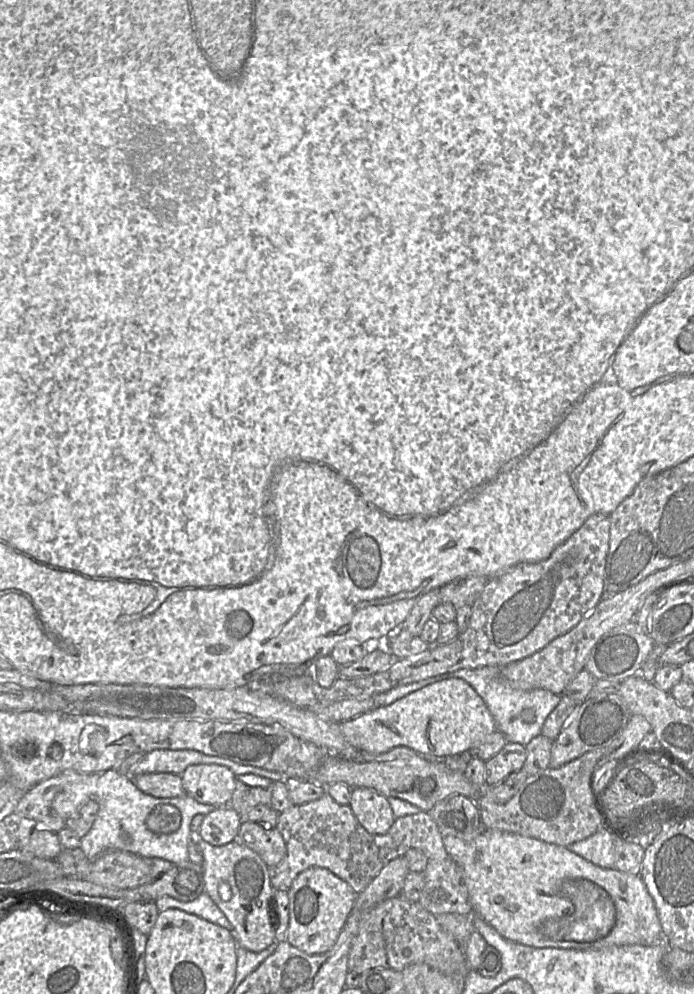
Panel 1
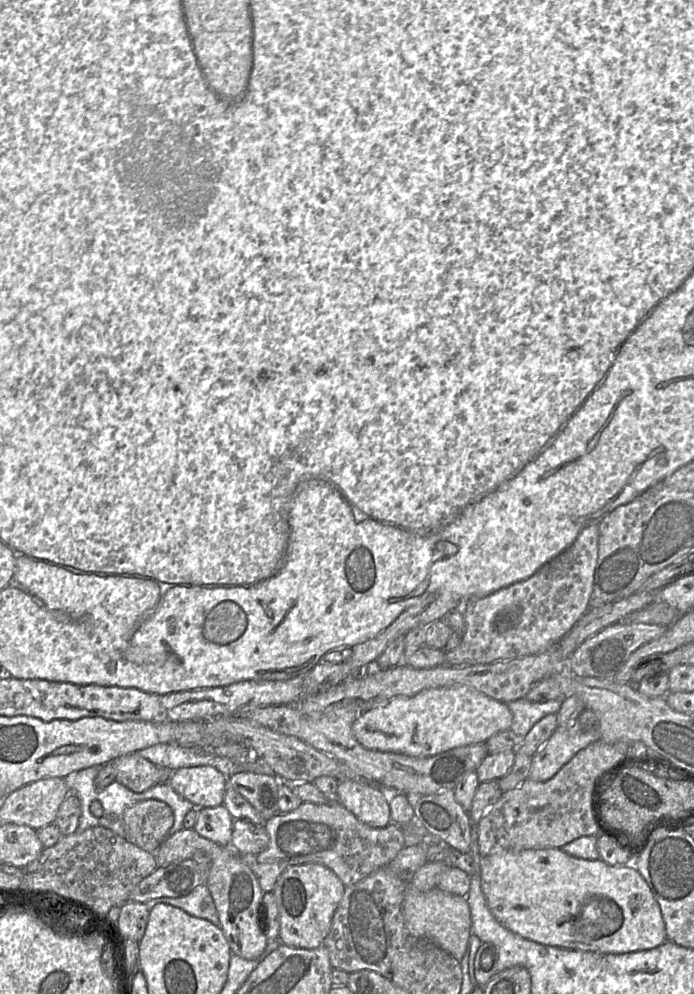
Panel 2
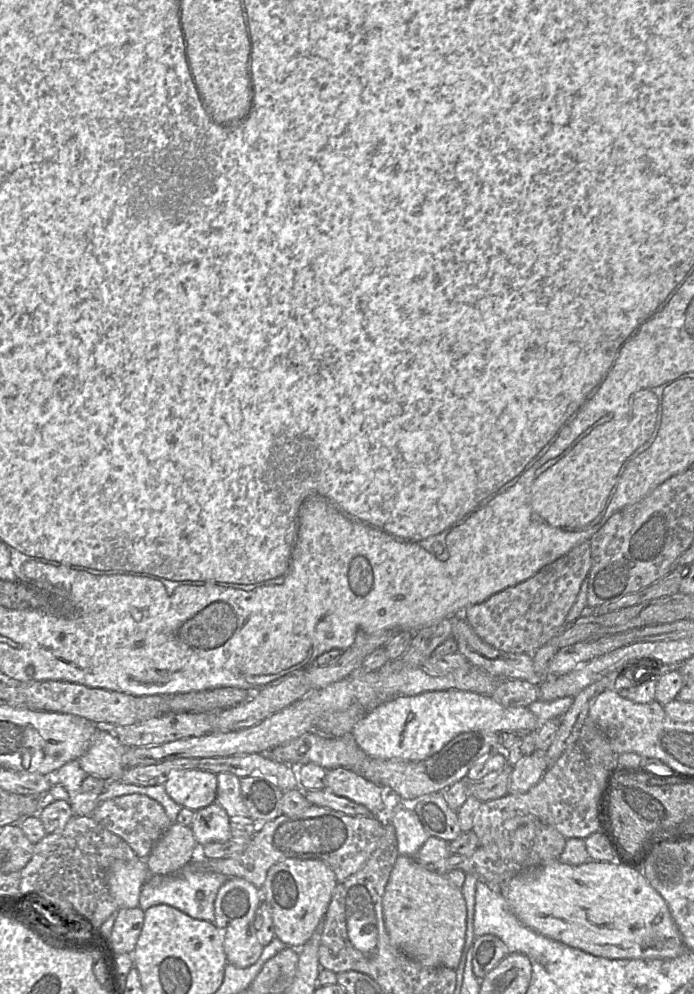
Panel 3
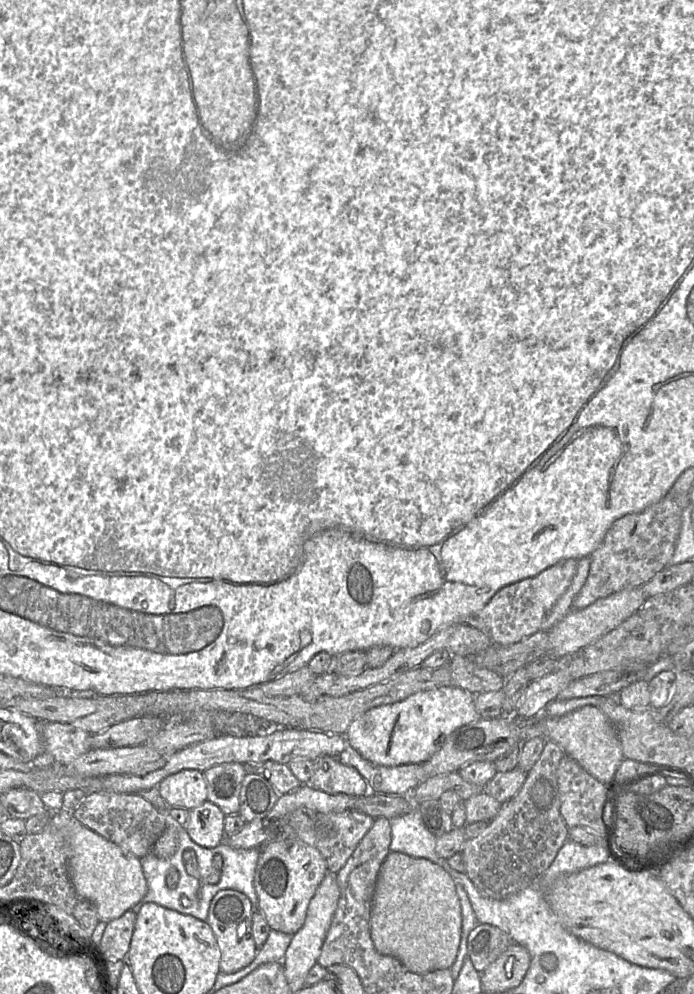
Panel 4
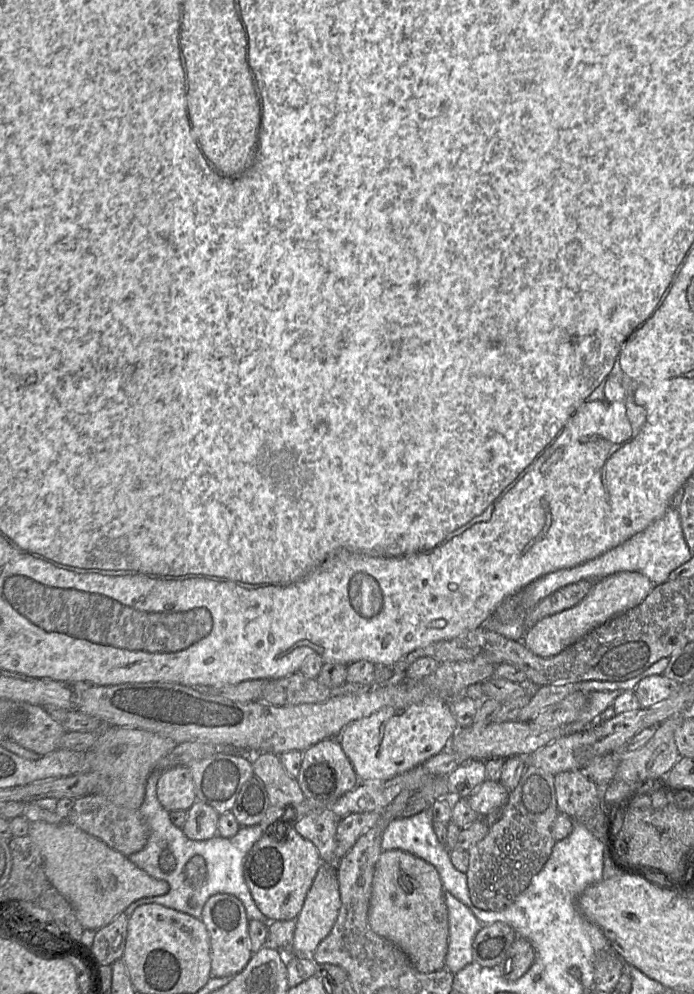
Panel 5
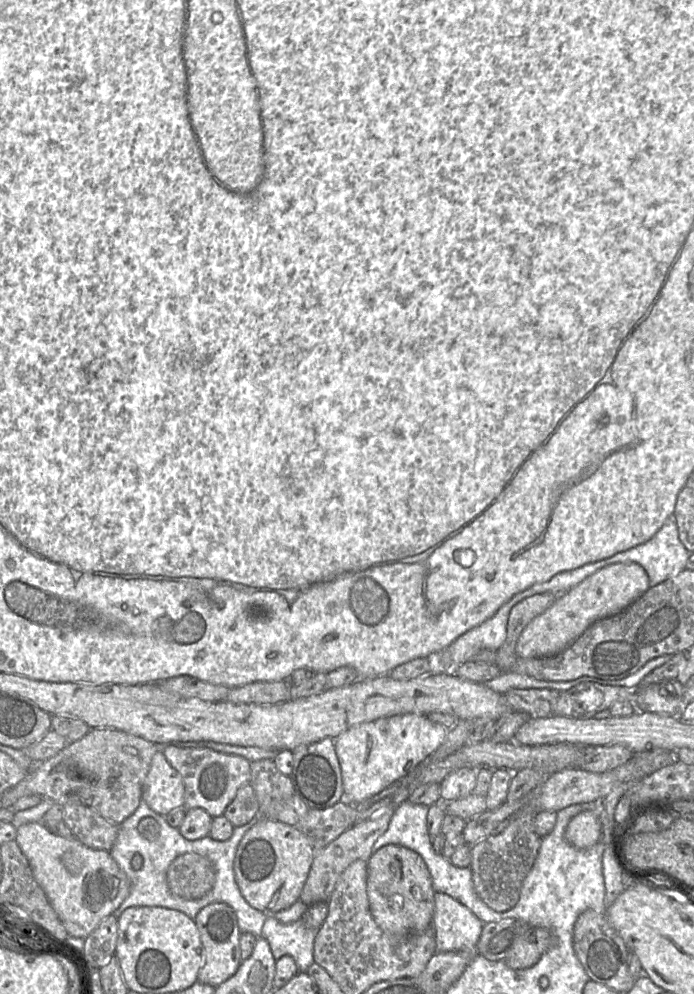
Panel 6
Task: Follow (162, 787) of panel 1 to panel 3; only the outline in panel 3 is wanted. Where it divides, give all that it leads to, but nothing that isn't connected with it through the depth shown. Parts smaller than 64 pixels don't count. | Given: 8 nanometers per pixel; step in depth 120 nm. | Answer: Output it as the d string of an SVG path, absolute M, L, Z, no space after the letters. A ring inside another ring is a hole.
M98 727L78 762L87 775L96 776L107 783L116 781L126 769L123 763L126 750L127 747L111 727Z

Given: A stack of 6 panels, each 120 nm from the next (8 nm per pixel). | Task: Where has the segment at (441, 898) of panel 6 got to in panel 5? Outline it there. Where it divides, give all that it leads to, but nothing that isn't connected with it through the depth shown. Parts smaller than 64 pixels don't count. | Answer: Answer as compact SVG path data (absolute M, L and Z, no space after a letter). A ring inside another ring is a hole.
M444 890L444 899L449 922L446 968L455 974L472 961L472 943L482 924L473 912L450 892Z

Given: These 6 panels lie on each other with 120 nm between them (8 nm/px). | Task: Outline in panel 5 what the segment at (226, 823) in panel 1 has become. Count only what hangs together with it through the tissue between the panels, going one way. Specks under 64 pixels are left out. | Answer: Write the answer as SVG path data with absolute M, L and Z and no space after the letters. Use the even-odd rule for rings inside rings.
M197 801L189 808L182 830L192 840L207 840L217 835L220 814L205 802Z

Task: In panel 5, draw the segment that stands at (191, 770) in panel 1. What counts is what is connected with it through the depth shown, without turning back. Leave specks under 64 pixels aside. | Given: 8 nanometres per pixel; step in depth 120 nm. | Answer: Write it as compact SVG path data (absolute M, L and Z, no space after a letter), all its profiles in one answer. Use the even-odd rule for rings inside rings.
M177 766L161 772L157 781L157 797L168 811L188 811L197 800L190 768Z

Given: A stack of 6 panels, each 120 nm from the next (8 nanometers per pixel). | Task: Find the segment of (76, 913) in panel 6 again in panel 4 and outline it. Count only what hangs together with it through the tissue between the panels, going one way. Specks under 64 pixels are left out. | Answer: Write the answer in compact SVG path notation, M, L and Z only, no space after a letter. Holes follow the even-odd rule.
M53 813L51 824L57 826L68 840L70 849L68 859L70 880L76 892L96 907L99 921L108 923L117 919L143 899L147 893L148 886L142 869L141 859L87 828L73 814Z

